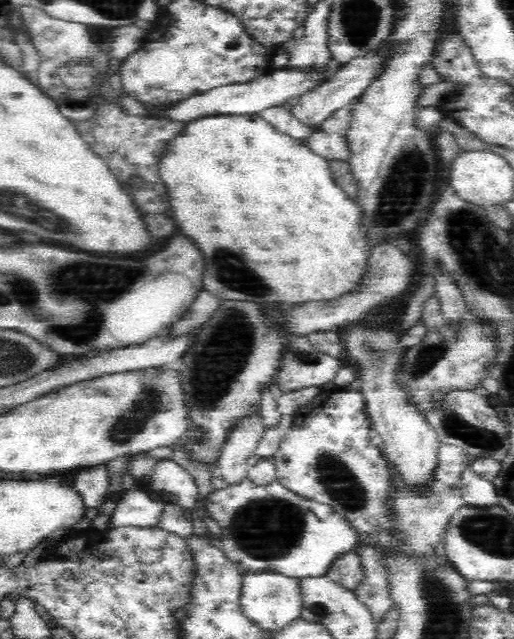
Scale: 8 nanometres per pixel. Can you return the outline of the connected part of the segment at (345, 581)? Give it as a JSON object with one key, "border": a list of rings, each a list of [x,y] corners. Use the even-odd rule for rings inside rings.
{"border":[[[359,553],[345,555],[338,559],[326,577],[348,591],[356,592],[366,583],[366,569]]]}

